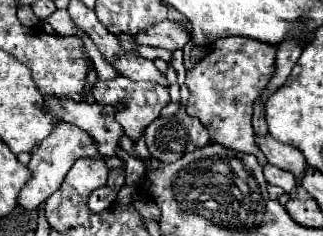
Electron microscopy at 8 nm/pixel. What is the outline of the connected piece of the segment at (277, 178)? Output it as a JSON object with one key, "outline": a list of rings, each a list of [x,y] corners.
{"outline":[[[266,165],[266,167],[264,167],[264,175],[266,175],[266,181],[268,181],[268,183],[282,187],[286,193],[290,193],[290,191],[296,187],[296,179],[294,179],[294,175],[288,173],[288,171],[284,171],[284,169]]]}

